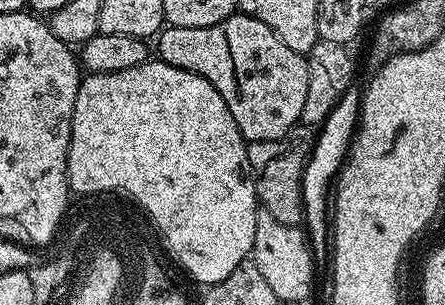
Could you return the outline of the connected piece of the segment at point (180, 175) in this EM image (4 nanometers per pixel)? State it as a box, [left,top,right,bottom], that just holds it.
[68,60,258,284]

